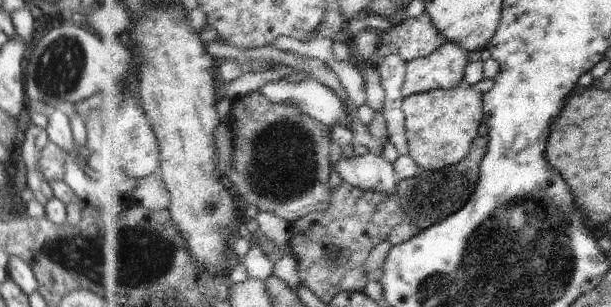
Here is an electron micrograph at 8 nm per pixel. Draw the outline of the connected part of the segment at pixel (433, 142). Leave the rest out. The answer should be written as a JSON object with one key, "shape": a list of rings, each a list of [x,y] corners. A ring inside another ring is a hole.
{"shape":[[[477,87],[438,89],[413,95],[404,101],[410,154],[426,170],[444,170],[467,159],[479,138],[479,127],[485,123],[486,94]]]}

